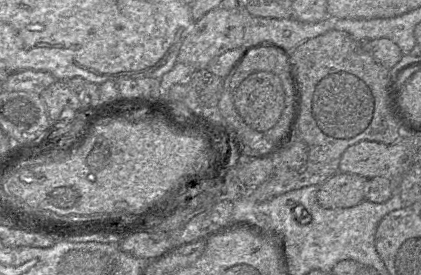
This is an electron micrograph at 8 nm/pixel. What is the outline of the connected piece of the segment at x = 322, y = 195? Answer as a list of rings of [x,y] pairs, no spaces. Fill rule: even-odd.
[[[338,172],[319,185],[317,201],[327,209],[354,207],[365,200],[366,182],[360,175]]]

